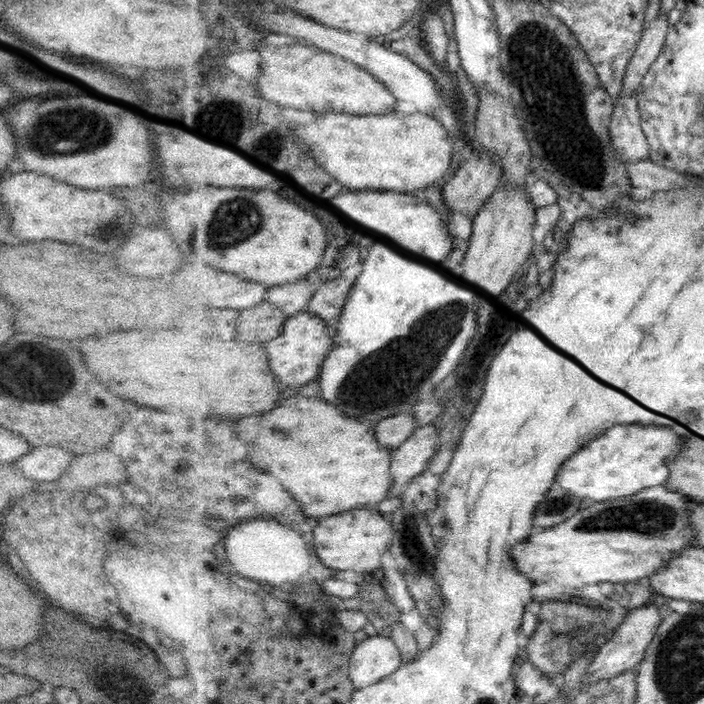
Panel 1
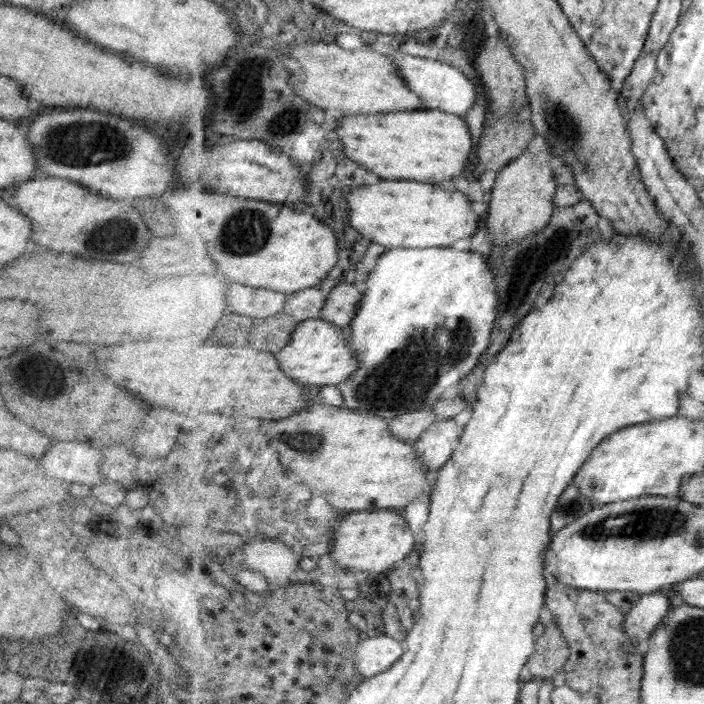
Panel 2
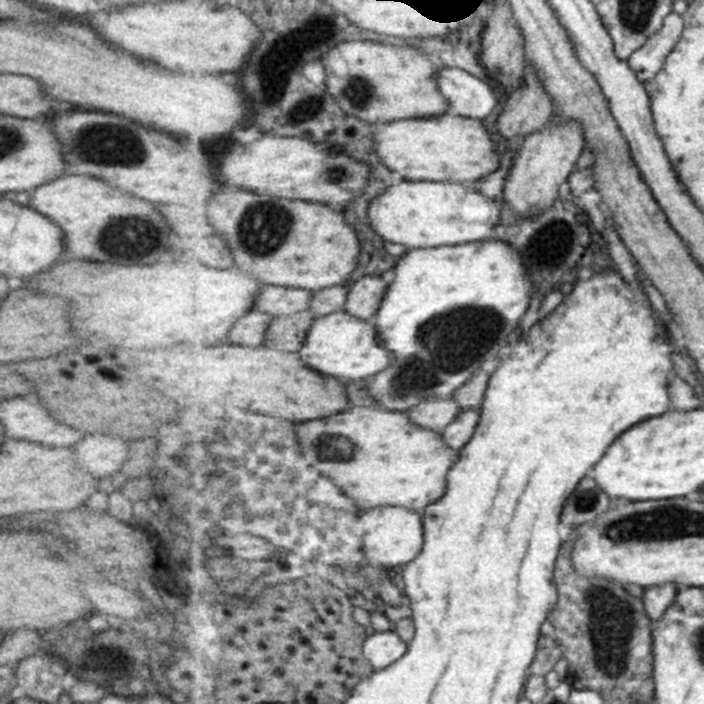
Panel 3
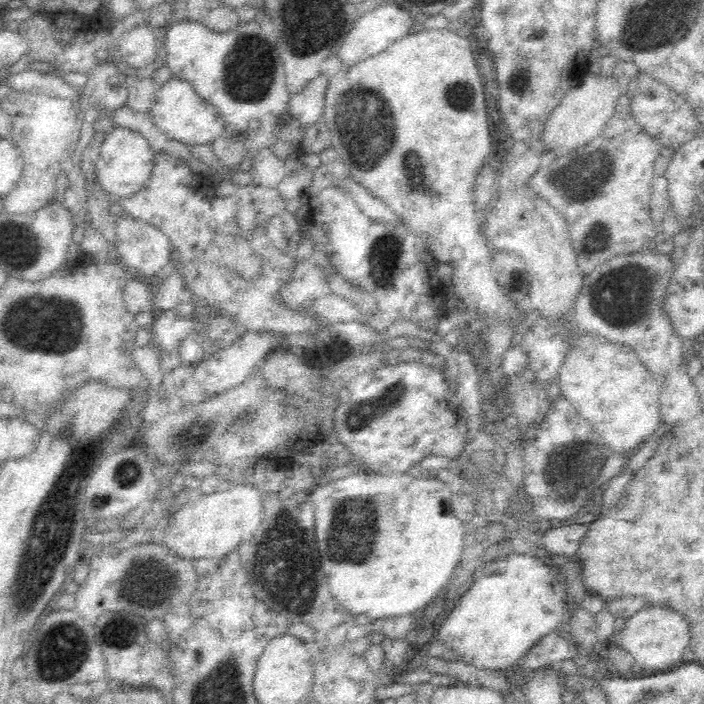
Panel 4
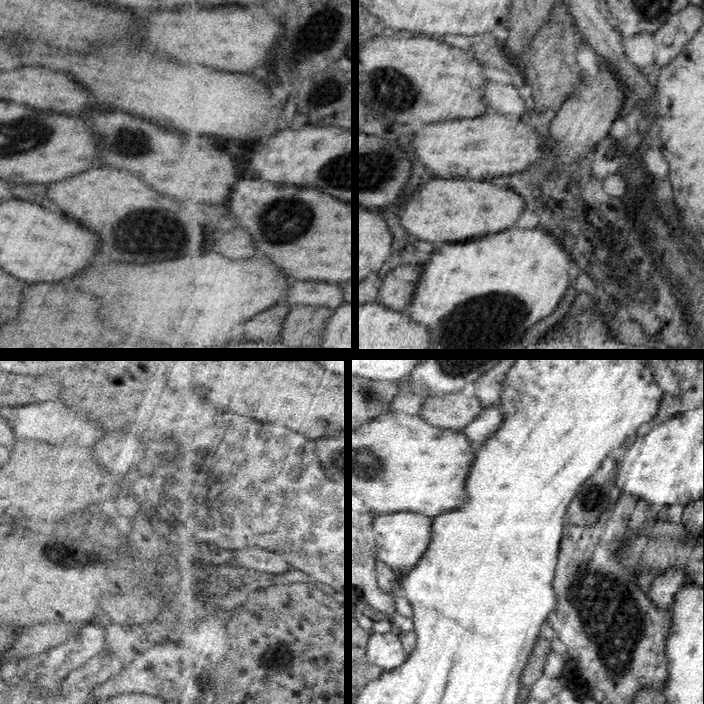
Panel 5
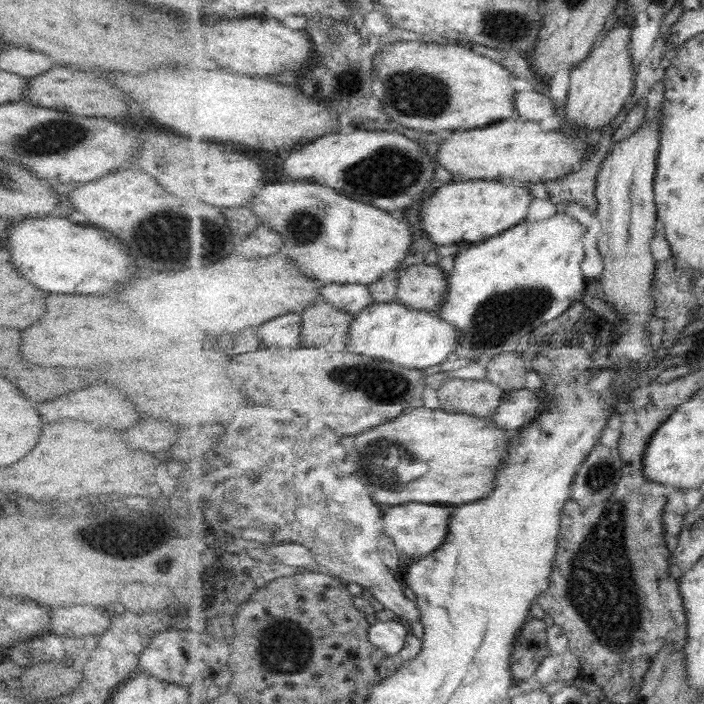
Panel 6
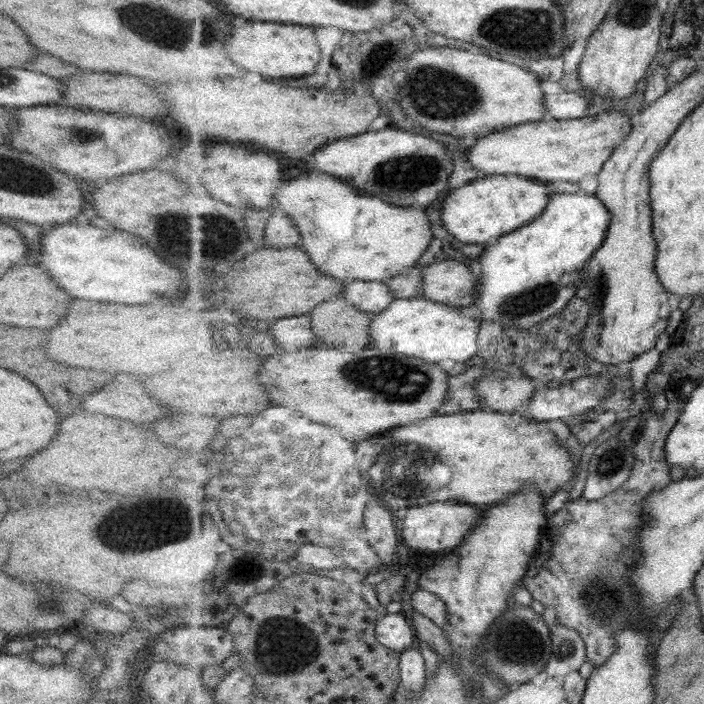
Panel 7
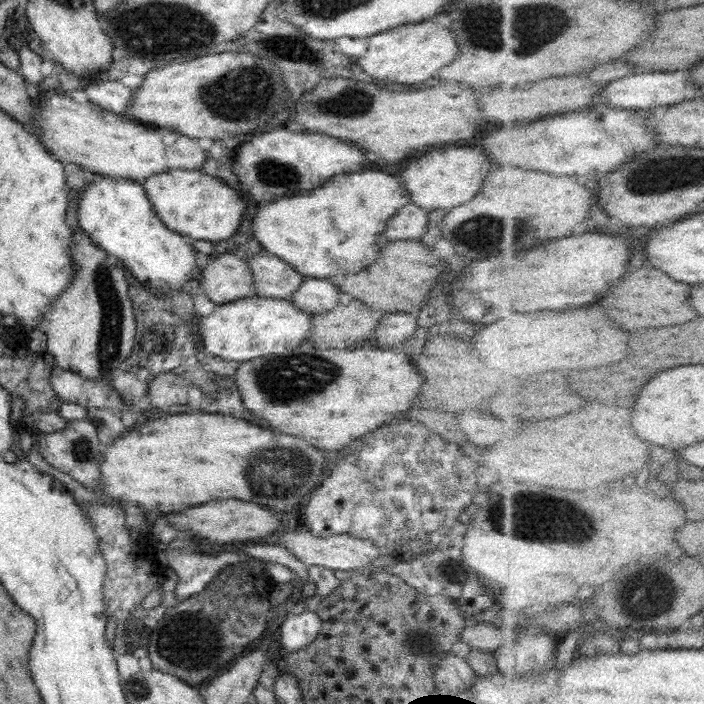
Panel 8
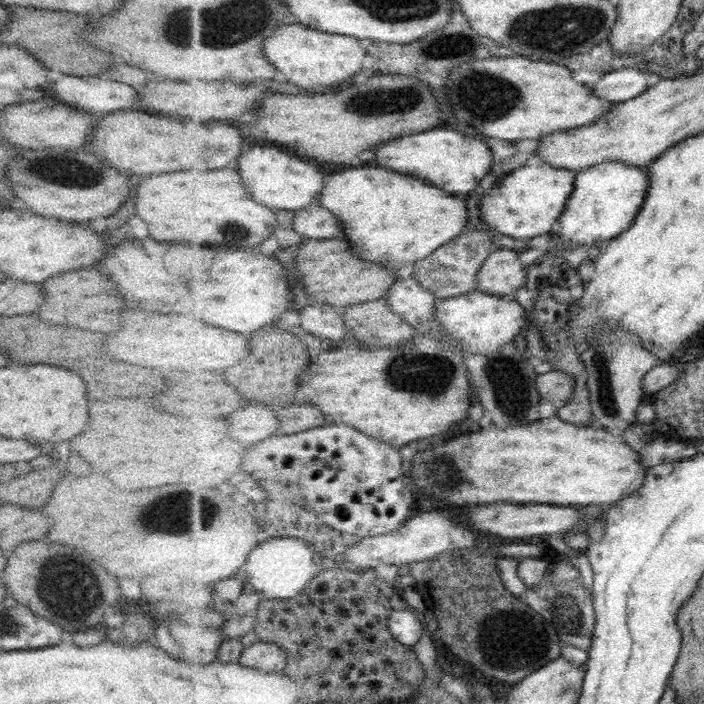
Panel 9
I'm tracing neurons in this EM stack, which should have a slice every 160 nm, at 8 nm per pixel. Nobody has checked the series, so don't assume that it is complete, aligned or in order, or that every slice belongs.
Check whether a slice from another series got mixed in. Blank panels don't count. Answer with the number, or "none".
4

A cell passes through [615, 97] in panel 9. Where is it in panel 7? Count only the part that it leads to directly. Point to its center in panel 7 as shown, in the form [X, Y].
[562, 106]

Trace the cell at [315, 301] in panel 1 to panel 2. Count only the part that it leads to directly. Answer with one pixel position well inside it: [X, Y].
[342, 304]

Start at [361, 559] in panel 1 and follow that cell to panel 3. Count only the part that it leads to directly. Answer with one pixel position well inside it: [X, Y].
[394, 535]

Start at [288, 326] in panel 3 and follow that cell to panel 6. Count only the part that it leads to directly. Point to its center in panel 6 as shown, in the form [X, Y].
[323, 324]

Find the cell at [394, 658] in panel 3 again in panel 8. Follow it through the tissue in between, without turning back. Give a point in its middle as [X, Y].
[296, 632]

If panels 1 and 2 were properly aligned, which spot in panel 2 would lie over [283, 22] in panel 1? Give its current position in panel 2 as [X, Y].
[286, 17]

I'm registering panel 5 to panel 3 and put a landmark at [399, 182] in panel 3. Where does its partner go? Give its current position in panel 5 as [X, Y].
[406, 179]

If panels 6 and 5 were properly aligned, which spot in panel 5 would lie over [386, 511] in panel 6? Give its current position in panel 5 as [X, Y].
[385, 519]

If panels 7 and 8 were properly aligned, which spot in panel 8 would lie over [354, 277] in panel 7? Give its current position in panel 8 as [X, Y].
[349, 277]

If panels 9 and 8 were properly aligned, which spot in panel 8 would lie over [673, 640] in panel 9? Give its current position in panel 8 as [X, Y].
[30, 640]

